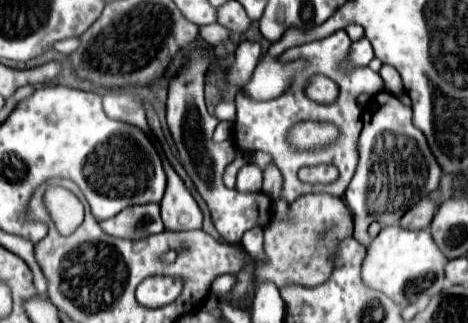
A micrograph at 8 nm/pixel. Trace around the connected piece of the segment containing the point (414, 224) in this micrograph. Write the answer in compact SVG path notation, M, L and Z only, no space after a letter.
M424 197L424 199L420 199L420 203L416 203L416 207L406 211L400 225L406 229L414 229L414 231L416 229L428 229L432 219L434 219L436 209L438 209L436 201L432 201L430 197Z

